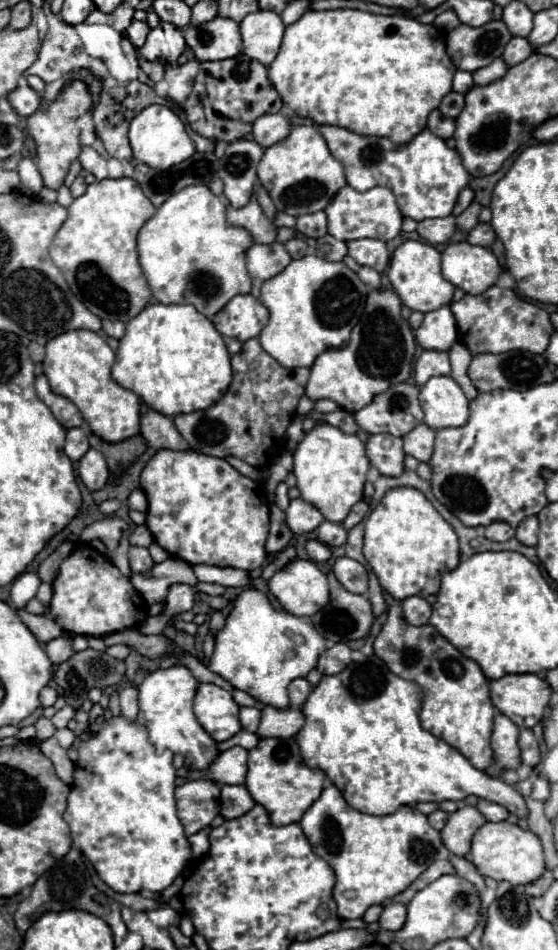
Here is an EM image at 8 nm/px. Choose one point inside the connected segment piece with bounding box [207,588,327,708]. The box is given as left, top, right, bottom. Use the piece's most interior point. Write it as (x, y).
(260, 649)

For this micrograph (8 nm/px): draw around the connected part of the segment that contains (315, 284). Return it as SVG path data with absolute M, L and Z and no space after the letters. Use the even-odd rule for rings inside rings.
M303 256L269 278L261 286L259 300L269 310L269 322L259 334L259 342L269 356L285 368L311 366L329 348L343 348L365 308L369 286L343 262L329 262L319 256Z

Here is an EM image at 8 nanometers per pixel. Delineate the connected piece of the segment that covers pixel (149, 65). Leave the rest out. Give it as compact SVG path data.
M141 58L139 64L141 64L141 70L143 70L153 82L159 82L159 80L163 78L163 72L165 72L165 66L163 66L163 64L149 62L149 60L145 60L145 58Z

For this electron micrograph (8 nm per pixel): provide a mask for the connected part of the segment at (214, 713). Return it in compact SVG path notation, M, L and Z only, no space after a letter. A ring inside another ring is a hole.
M199 684L193 712L197 722L215 742L229 740L241 730L239 706L235 704L231 692L215 684Z

